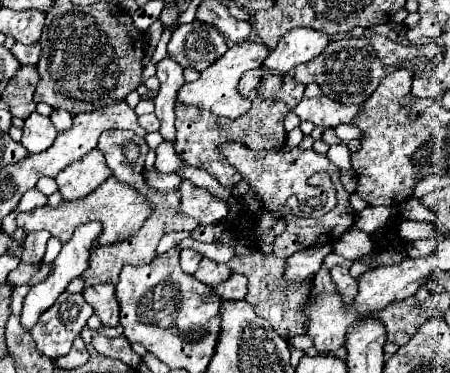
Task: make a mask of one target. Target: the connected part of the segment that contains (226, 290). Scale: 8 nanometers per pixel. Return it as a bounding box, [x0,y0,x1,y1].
[214,273,246,299]

